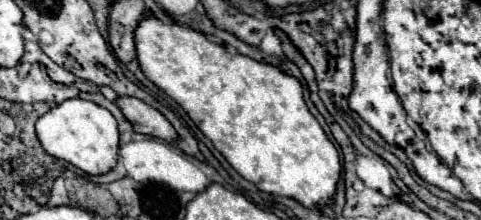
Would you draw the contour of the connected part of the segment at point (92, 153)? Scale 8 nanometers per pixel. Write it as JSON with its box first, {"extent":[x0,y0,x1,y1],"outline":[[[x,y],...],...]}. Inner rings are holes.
{"extent":[36,100,118,176],"outline":[[[66,100],[48,110],[36,122],[36,134],[44,150],[54,158],[74,164],[86,174],[100,176],[116,166],[118,160],[118,124],[116,118],[102,106],[90,100]]]}

